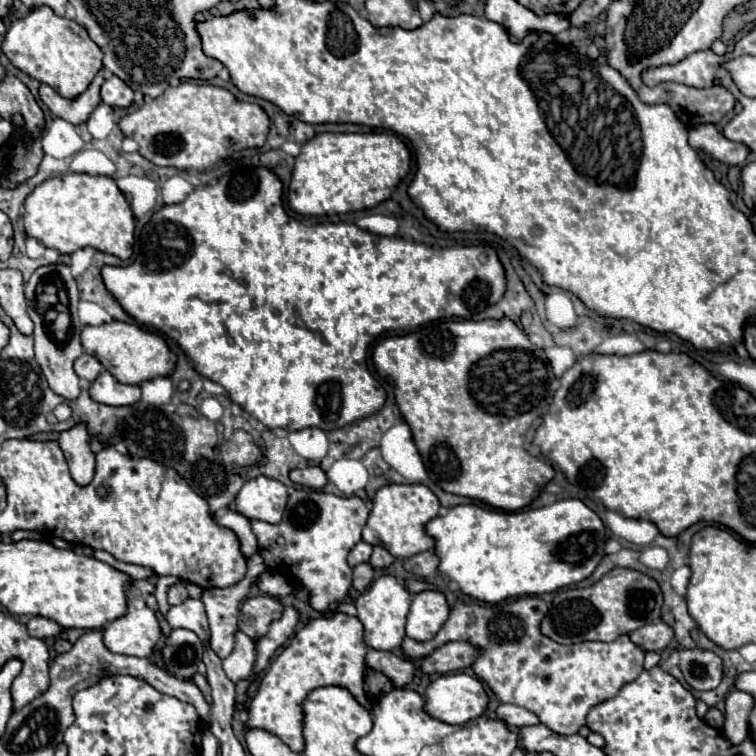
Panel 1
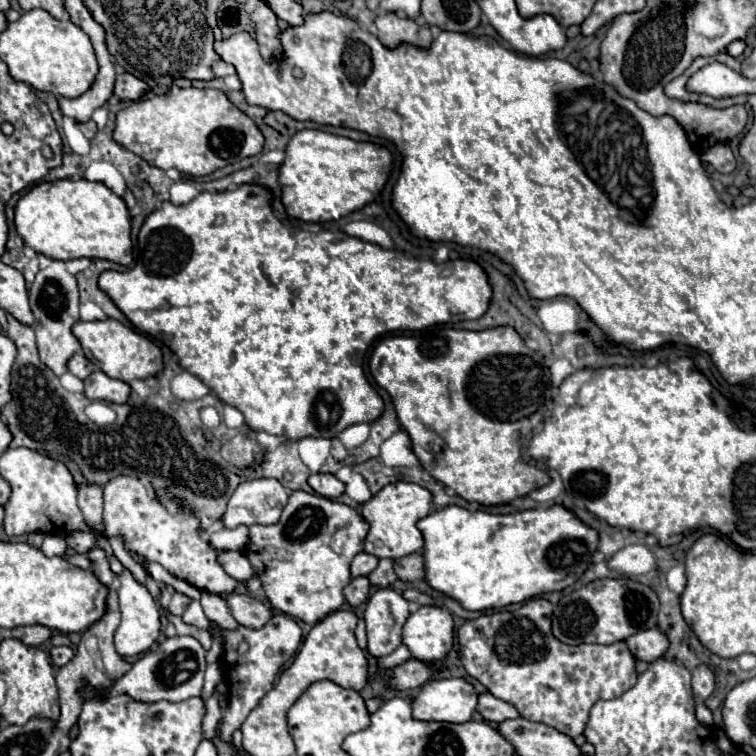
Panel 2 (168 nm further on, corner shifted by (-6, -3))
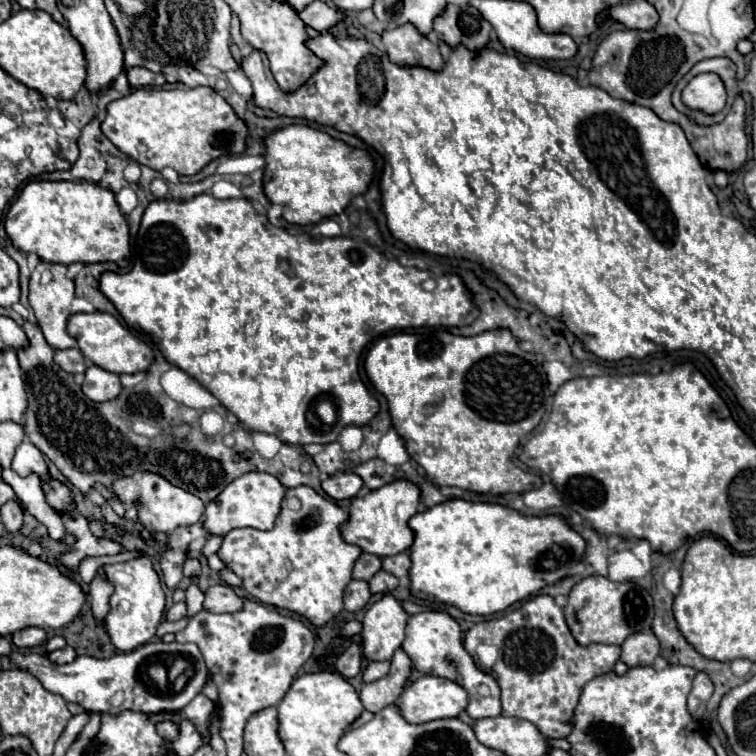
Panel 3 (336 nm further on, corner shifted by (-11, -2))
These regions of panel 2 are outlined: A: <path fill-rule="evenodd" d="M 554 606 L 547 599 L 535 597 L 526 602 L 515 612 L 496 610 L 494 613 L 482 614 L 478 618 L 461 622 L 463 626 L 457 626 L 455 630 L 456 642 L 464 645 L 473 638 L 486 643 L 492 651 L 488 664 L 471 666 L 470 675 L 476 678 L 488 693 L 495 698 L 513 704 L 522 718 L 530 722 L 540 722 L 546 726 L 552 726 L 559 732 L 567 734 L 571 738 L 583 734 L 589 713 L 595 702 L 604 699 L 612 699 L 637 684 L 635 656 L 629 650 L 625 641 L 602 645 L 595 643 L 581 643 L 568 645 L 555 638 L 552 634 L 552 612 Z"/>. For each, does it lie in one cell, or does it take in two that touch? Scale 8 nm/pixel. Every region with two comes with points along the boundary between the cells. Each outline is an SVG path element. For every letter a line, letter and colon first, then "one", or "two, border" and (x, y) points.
A: one

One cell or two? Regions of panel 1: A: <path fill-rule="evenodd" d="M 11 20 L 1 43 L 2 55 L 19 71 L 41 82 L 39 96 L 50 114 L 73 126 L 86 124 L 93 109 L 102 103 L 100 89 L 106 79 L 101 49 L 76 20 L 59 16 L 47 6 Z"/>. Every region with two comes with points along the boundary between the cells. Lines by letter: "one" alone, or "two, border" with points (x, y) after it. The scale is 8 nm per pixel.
A: two, border (102, 67), (88, 85), (73, 98), (66, 98), (48, 84), (41, 83)

